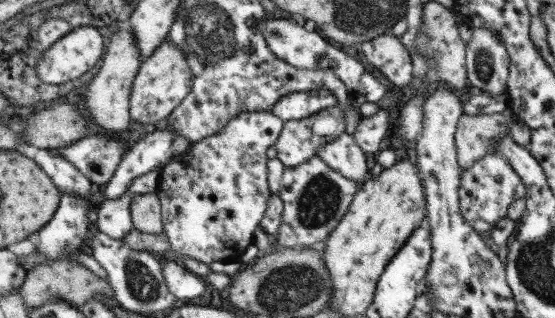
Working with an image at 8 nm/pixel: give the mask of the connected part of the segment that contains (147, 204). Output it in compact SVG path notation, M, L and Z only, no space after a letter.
M154 193L137 194L129 202L132 227L144 234L162 232L160 203Z

